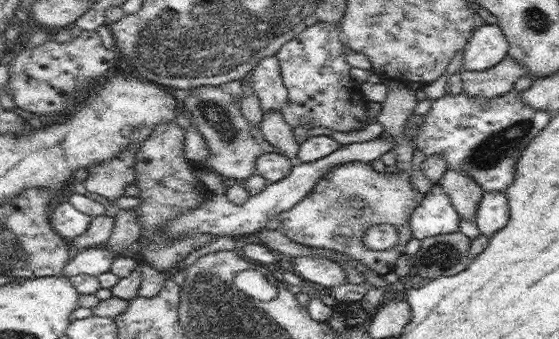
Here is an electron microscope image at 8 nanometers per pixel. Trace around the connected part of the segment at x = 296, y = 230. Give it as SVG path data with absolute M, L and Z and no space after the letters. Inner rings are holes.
M352 160L330 168L316 182L315 188L311 192L308 192L295 206L281 212L278 215L281 223L279 230L292 241L347 254L383 277L384 274L394 270L399 256L405 252L406 244L414 237L409 220L413 210L419 206L425 195L414 189L407 174L386 173L381 168L373 167L370 163ZM381 223L391 224L397 229L398 241L388 252L373 252L365 246L363 239L369 228Z

